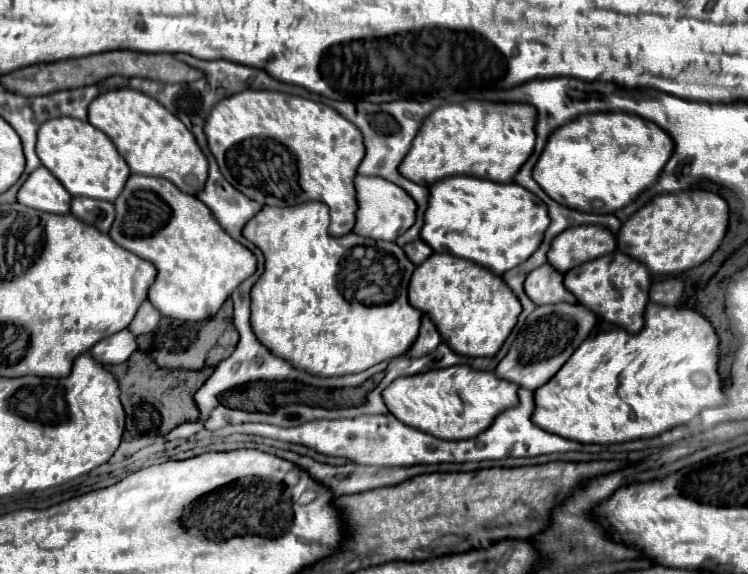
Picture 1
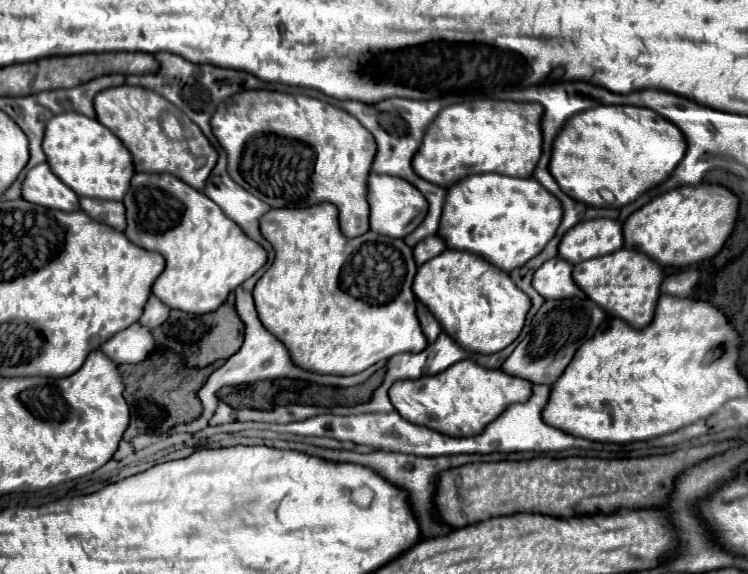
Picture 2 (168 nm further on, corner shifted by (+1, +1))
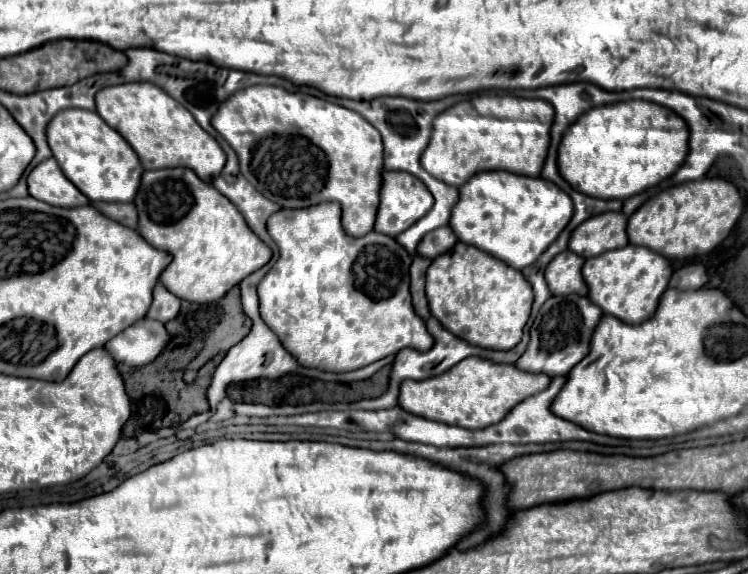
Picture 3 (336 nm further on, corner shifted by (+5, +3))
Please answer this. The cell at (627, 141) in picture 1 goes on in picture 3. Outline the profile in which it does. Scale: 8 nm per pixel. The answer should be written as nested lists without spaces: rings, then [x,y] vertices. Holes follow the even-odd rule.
[[[623,101],[593,107],[593,111],[579,117],[561,139],[557,167],[561,177],[573,189],[589,197],[627,199],[673,175],[687,157],[687,141],[687,125],[671,109],[651,101]],[[633,125],[653,125],[665,133],[621,133],[621,127],[629,129]]]

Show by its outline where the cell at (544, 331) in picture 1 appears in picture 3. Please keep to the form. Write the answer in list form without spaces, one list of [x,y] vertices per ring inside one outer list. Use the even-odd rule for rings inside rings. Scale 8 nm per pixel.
[[[575,293],[547,299],[529,329],[531,339],[525,353],[515,361],[515,367],[527,373],[545,373],[549,377],[567,375],[571,367],[589,353],[589,341],[601,315],[603,311],[595,303]]]

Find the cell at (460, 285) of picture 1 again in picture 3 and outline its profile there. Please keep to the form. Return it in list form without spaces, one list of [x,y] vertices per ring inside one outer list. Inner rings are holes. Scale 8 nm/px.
[[[463,243],[431,261],[425,291],[431,315],[459,339],[483,349],[515,347],[521,341],[533,303],[533,291],[521,271]]]

